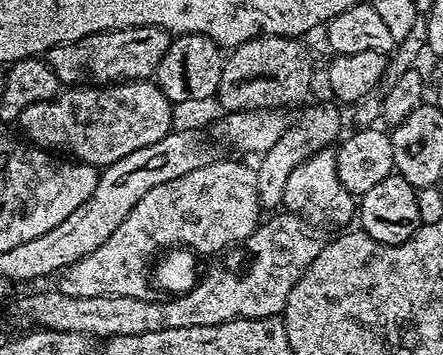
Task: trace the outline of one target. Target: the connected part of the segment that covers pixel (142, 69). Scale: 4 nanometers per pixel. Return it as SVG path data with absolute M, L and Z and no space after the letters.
M130 26L120 30L103 30L81 40L57 44L45 52L45 60L53 68L64 87L112 86L114 82L146 82L154 79L157 64L169 52L172 35L160 26Z

